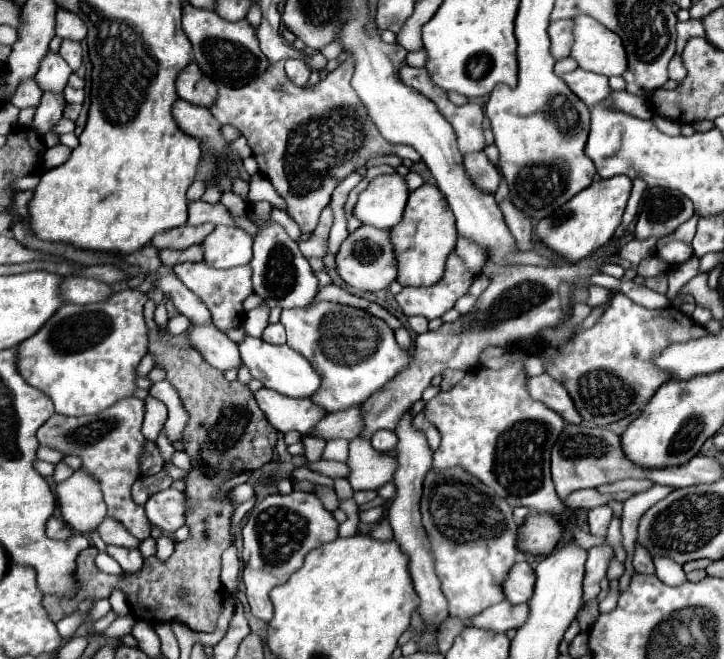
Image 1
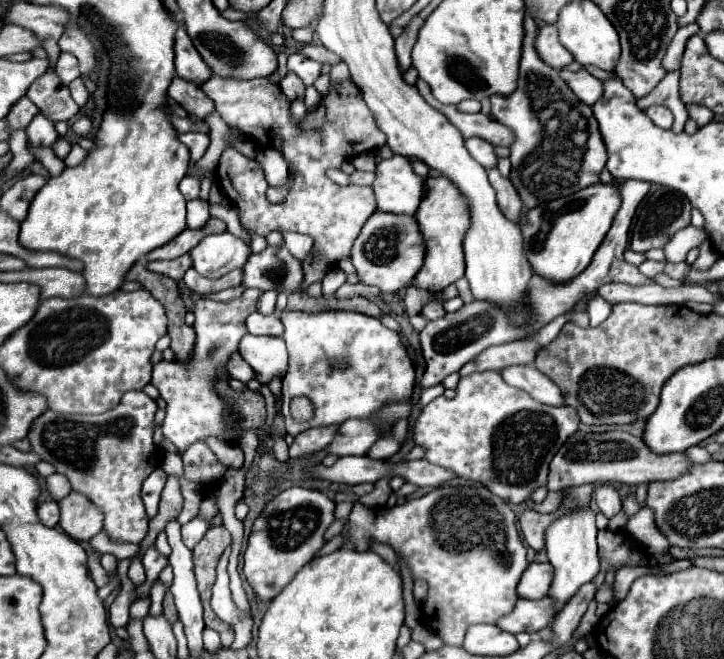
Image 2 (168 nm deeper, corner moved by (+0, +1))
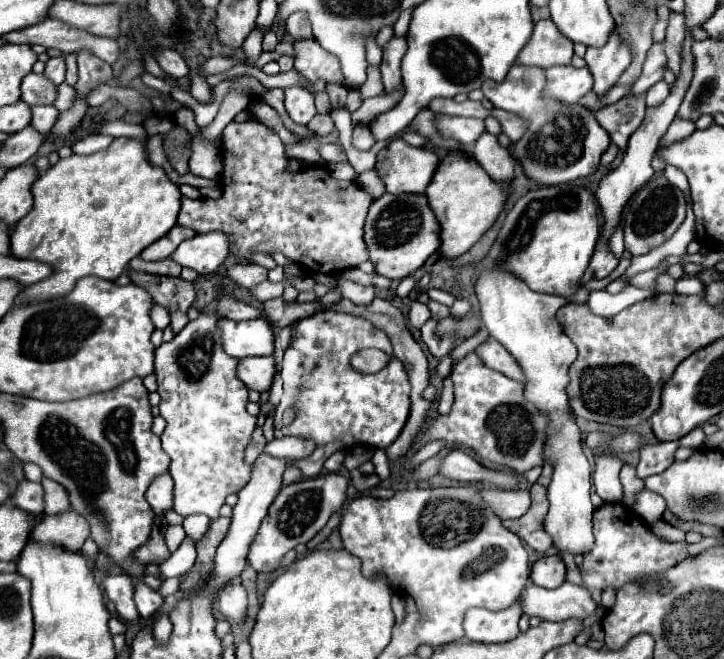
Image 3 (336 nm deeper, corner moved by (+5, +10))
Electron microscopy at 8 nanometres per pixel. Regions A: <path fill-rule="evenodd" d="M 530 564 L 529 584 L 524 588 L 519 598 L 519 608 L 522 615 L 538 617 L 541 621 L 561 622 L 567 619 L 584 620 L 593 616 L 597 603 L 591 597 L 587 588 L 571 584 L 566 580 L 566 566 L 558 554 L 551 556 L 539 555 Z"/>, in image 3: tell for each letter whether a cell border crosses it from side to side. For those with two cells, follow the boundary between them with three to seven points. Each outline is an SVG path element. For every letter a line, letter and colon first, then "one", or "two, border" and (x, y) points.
A: two, border (565, 579), (554, 588), (544, 588), (537, 584), (529, 583)

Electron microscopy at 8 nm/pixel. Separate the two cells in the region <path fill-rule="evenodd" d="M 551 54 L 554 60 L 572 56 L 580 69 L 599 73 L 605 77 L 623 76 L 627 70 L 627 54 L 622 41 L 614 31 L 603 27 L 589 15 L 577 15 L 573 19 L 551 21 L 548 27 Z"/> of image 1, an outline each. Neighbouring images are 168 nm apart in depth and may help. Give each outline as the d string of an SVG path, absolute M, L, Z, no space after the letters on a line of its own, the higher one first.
M577 15L573 20L571 56L579 68L608 78L623 76L627 70L627 54L618 35L589 15Z
M573 19L550 22L548 36L551 39L551 54L554 56L554 60L571 56L571 47L574 43L574 25Z

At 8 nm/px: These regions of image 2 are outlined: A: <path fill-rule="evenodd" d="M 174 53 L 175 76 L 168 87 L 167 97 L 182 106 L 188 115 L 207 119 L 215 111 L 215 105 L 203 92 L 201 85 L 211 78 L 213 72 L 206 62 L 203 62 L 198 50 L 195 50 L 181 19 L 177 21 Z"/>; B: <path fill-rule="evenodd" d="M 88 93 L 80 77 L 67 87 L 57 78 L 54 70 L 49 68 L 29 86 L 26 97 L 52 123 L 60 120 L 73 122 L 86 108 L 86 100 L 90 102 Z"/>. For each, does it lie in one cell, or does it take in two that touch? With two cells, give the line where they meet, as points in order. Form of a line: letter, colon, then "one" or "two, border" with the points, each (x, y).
A: two, border (175, 76), (177, 75), (200, 86)
B: two, border (68, 87), (70, 96), (82, 109)

